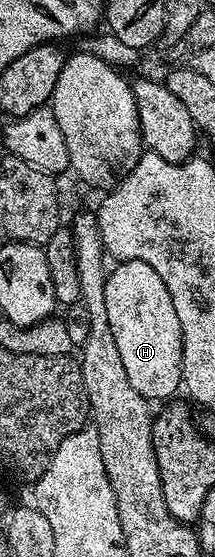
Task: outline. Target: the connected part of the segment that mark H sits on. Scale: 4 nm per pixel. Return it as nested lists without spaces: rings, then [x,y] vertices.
[[[142,260],[119,262],[114,268],[106,277],[104,299],[129,383],[152,403],[169,400],[181,388],[183,332],[167,284]]]

